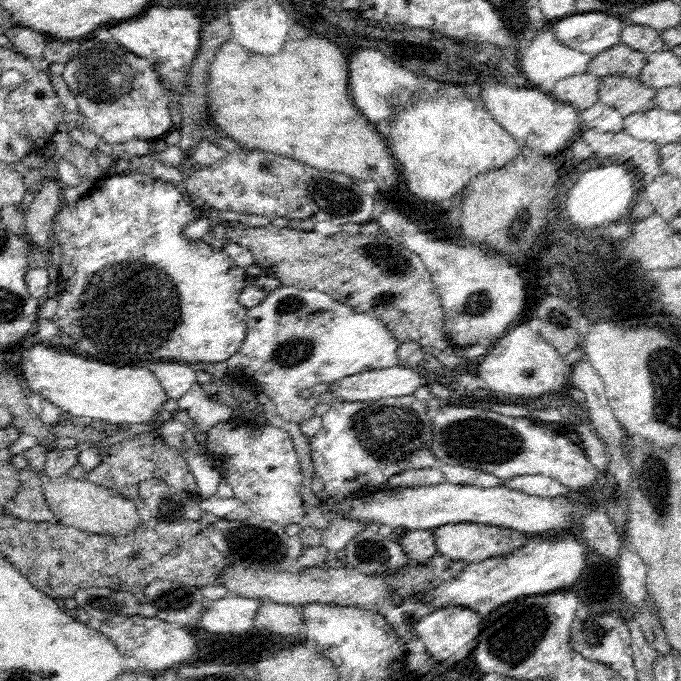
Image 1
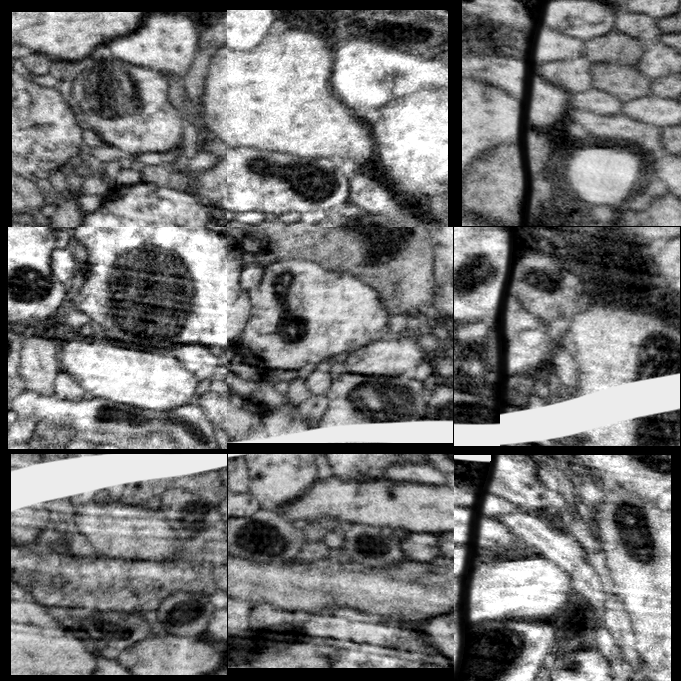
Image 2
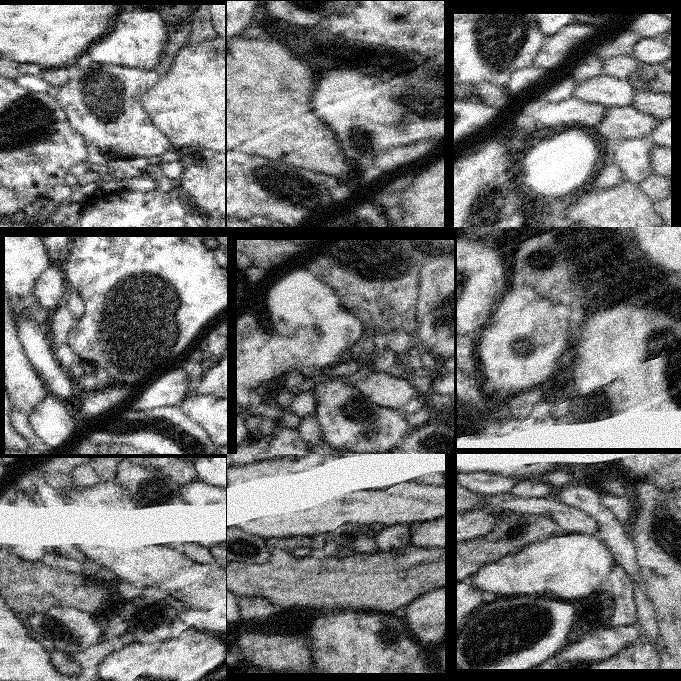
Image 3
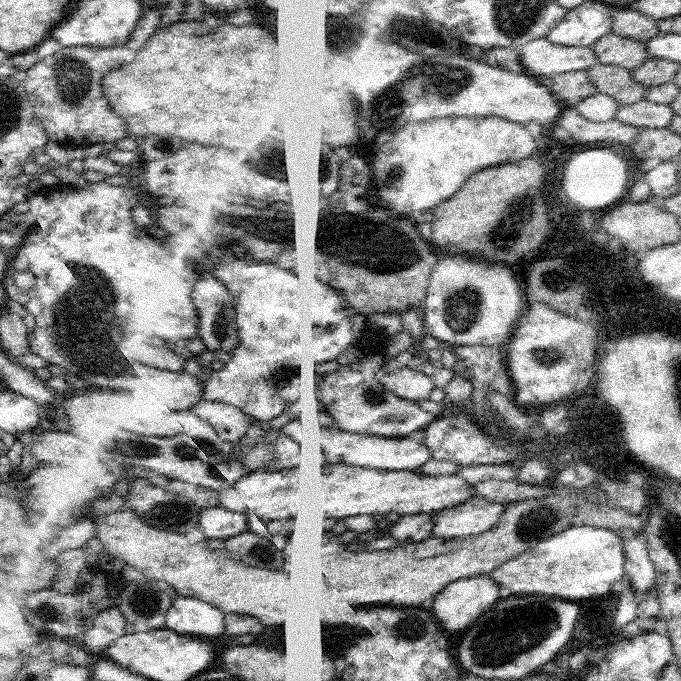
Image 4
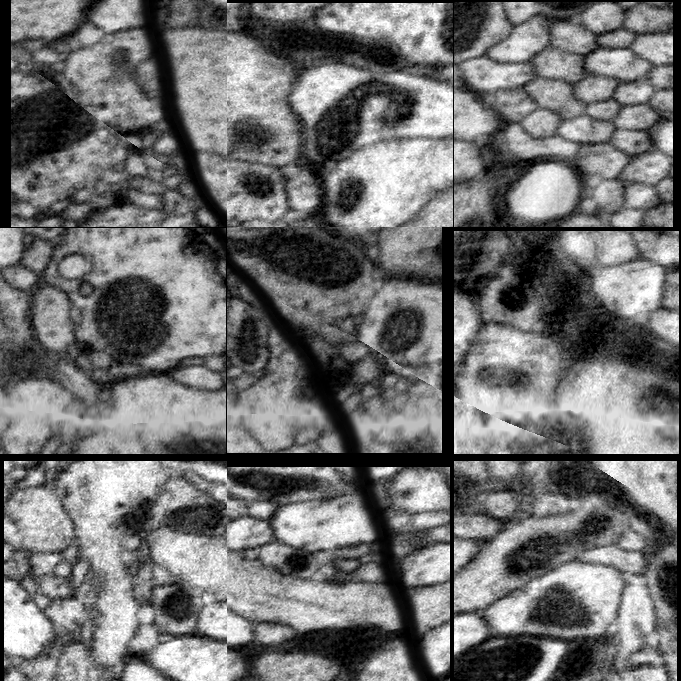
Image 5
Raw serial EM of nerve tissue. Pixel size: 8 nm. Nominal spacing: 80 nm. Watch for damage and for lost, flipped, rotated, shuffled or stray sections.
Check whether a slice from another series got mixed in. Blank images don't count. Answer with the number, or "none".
none

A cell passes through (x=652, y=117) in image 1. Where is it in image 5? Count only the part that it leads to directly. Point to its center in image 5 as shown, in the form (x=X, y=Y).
(x=584, y=130)

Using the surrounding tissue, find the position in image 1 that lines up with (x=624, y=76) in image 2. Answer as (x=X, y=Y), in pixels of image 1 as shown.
(x=621, y=91)

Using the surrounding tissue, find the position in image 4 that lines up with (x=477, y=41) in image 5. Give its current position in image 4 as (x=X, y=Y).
(x=529, y=27)

